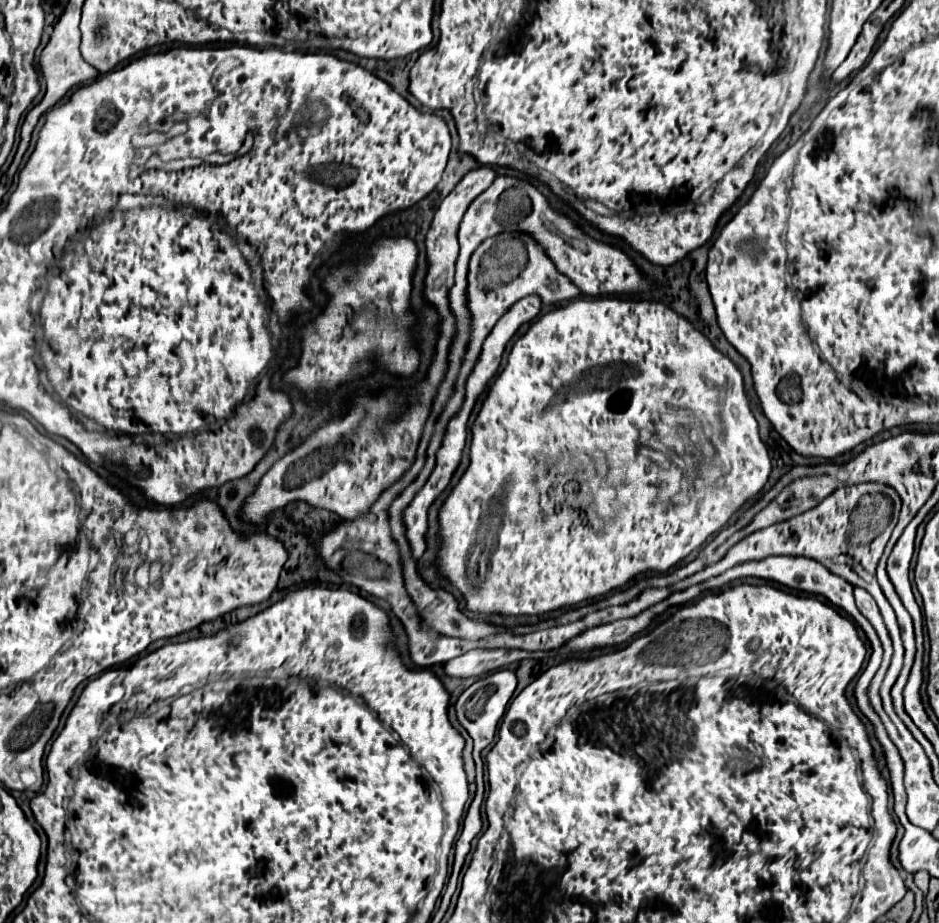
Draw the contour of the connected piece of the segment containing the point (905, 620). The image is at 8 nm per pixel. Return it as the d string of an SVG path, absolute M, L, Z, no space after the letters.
M883 588L883 592L885 592L889 604L891 604L893 610L895 610L895 614L897 614L897 622L901 630L901 640L903 640L903 646L905 646L903 668L905 668L905 670L911 670L911 666L913 666L913 654L915 654L915 638L913 638L912 618L909 612L903 608L901 600L897 598L897 594L895 594L893 590Z

